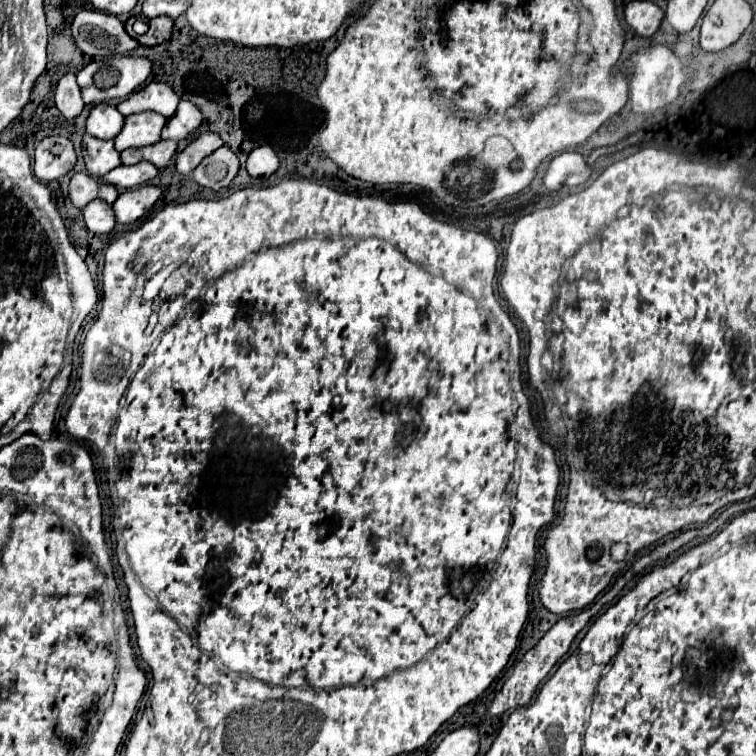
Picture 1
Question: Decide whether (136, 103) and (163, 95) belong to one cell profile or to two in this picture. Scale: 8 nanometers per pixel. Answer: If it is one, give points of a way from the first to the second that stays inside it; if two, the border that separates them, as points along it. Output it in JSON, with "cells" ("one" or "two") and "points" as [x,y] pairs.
{"cells":"one","points":[[157,100]]}

